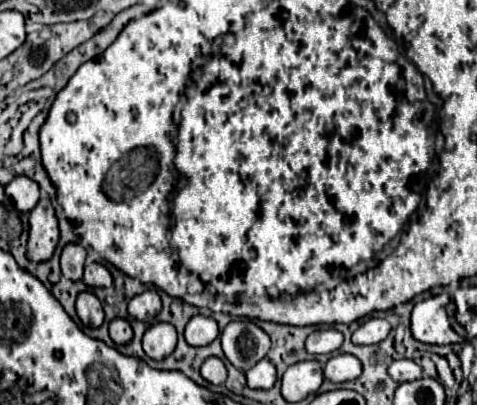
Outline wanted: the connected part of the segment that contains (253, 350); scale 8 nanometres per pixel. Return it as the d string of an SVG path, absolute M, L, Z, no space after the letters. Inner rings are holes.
M249 320L229 322L221 332L223 352L233 366L247 372L261 358L267 356L271 340L265 330Z

